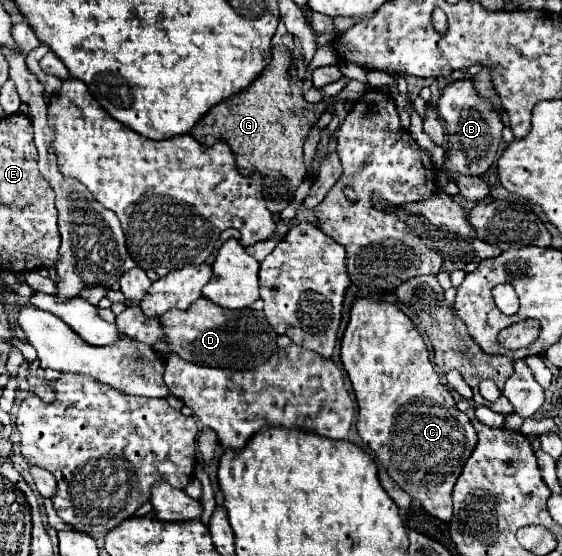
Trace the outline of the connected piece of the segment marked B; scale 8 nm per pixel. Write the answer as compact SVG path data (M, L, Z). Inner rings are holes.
M463 78L445 86L435 108L441 120L445 120L445 128L447 128L449 148L447 148L445 168L449 172L461 172L461 174L471 174L471 176L479 176L487 172L497 156L499 144L503 140L501 132L505 128L495 106L477 92L471 78Z

